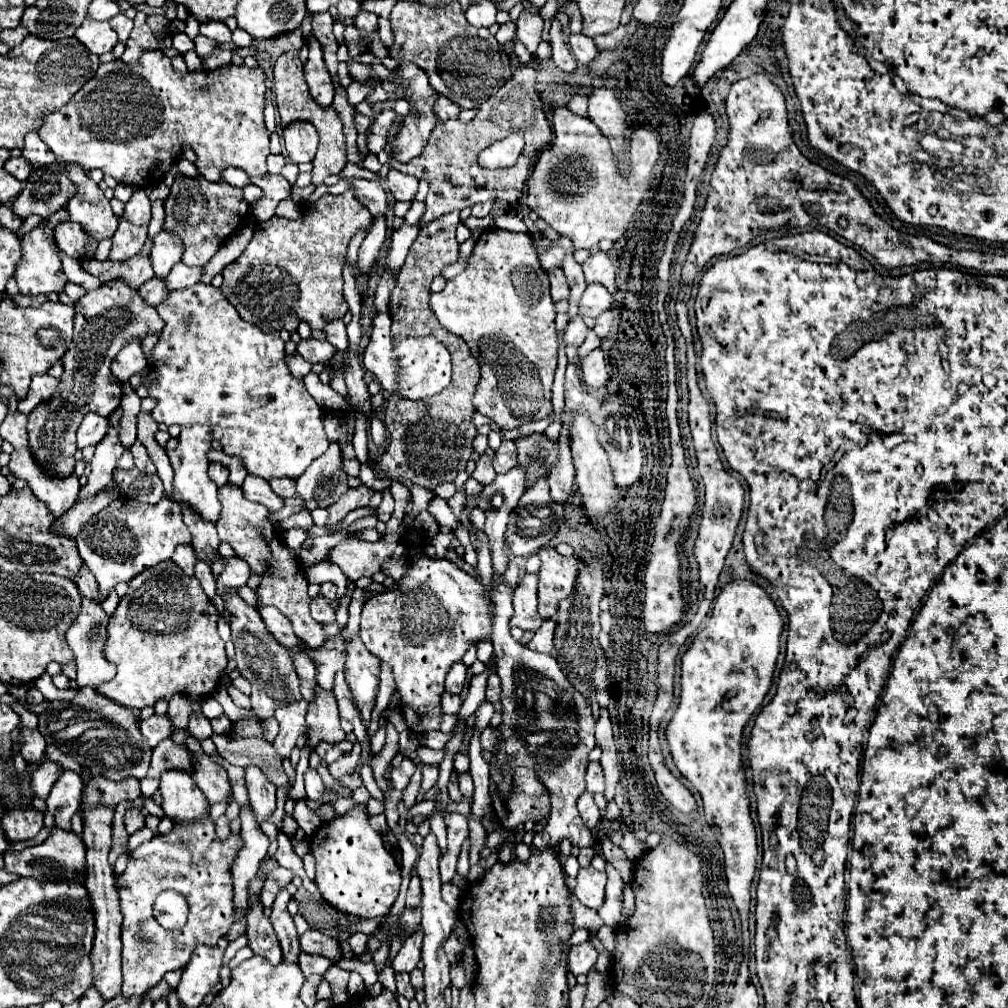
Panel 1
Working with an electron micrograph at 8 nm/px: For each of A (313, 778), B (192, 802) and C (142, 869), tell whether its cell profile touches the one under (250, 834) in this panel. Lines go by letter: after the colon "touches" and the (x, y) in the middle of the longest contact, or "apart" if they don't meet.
A: apart
B: apart
C: touches (232, 877)

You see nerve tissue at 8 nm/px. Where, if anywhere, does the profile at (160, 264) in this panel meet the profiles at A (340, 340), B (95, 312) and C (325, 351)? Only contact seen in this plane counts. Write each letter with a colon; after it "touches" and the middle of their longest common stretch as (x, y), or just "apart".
A: apart
B: apart
C: apart

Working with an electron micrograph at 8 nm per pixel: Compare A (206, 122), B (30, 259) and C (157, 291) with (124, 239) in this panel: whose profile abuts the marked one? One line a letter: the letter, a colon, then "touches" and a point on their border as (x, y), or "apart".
A: touches (132, 223)
B: apart
C: apart

